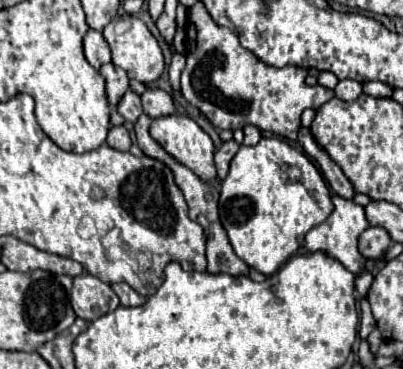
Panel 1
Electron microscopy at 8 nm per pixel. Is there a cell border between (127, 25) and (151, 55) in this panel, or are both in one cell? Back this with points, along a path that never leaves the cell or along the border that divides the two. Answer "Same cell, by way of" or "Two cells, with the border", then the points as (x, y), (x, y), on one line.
Same cell, by way of (132, 20)

